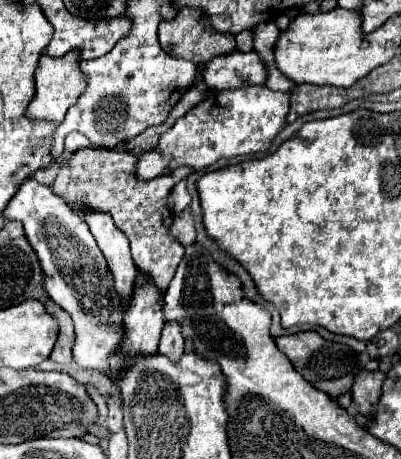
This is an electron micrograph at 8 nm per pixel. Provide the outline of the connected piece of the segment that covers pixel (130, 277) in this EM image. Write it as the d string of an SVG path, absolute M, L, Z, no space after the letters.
M85 211L83 217L109 265L115 293L119 295L123 305L129 307L137 281L137 267L133 267L129 239L125 239L125 233L119 231L113 219L109 219L109 215L105 213Z

